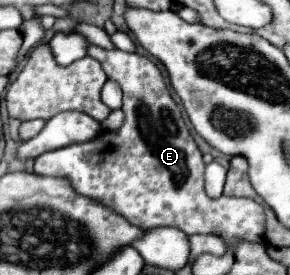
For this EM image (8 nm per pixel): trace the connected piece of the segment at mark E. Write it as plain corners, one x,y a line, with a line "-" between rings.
90,46
88,54
100,60
110,80
122,86
124,124
114,132
104,130
88,142
44,152
36,158
34,174
70,180
78,194
100,200
102,206
108,204
142,230
174,226
184,234
220,234
228,252
242,240
268,246
264,240
264,208
256,200
228,196
214,200
204,192
202,154
156,64
134,52
102,50
98,46

